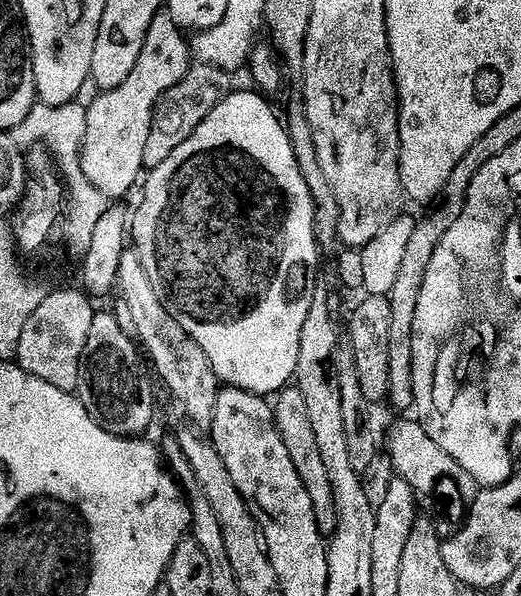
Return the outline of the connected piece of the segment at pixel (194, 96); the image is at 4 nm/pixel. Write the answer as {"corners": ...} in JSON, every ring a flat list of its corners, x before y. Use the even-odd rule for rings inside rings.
{"corners":[[204,65,190,66,187,77,179,85,160,99,156,109,153,110,153,124,151,133,147,137,147,149,143,149,144,170,152,173,161,168,167,159,183,145,211,117,211,113,221,104,221,100,230,94,229,87,230,72,220,71,217,67,207,67]]}

